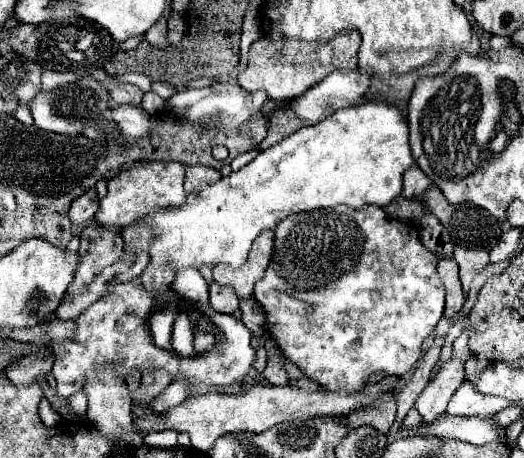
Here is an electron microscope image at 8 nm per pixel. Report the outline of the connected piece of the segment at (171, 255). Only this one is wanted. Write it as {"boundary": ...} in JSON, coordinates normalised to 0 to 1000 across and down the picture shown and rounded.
{"boundary":[[[698,223],[698,227],[687,227],[683,236],[679,231],[668,231],[668,236],[653,236],[653,240],[641,240],[630,258],[607,266],[603,275],[580,275],[573,284],[565,284],[561,293],[553,293],[553,301],[542,301],[534,306],[531,314],[515,319],[511,328],[500,328],[481,354],[473,354],[466,367],[443,376],[439,384],[427,384],[420,389],[412,402],[401,402],[401,406],[389,406],[382,419],[370,419],[355,432],[355,445],[351,450],[332,450],[332,454],[313,454],[313,459],[290,459],[286,467],[271,472],[267,480],[282,489],[286,498],[286,533],[282,533],[282,555],[286,555],[286,576],[324,576],[332,581],[336,590],[347,590],[347,585],[385,585],[385,581],[416,581],[416,576],[439,576],[447,585],[462,581],[473,563],[473,550],[477,550],[477,537],[485,528],[485,520],[511,502],[511,498],[527,498],[527,489],[534,480],[542,480],[546,472],[553,467],[569,467],[569,463],[580,463],[580,459],[599,459],[599,454],[634,454],[634,450],[645,450],[645,445],[660,445],[668,454],[691,454],[691,450],[702,450],[702,445],[718,445],[718,450],[737,450],[744,445],[752,432],[763,428],[767,419],[767,380],[790,358],[790,345],[782,336],[782,310],[779,310],[779,271],[775,262],[767,258],[763,240],[748,227],[737,227],[737,223]]]}

